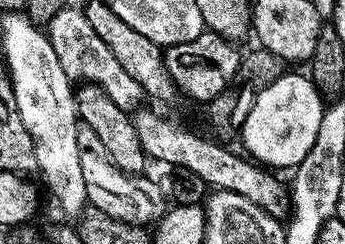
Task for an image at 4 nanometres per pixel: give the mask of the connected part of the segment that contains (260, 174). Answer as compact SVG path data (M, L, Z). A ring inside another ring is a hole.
M141 109L132 116L135 133L139 135L141 150L150 160L158 159L161 163L169 163L170 168L186 167L191 173L203 177L203 181L210 188L218 191L230 191L247 197L255 205L259 205L269 215L284 220L291 211L290 192L276 179L272 170L250 161L248 158L240 159L233 151L220 147L212 138L204 139L169 119L160 119L153 111Z

